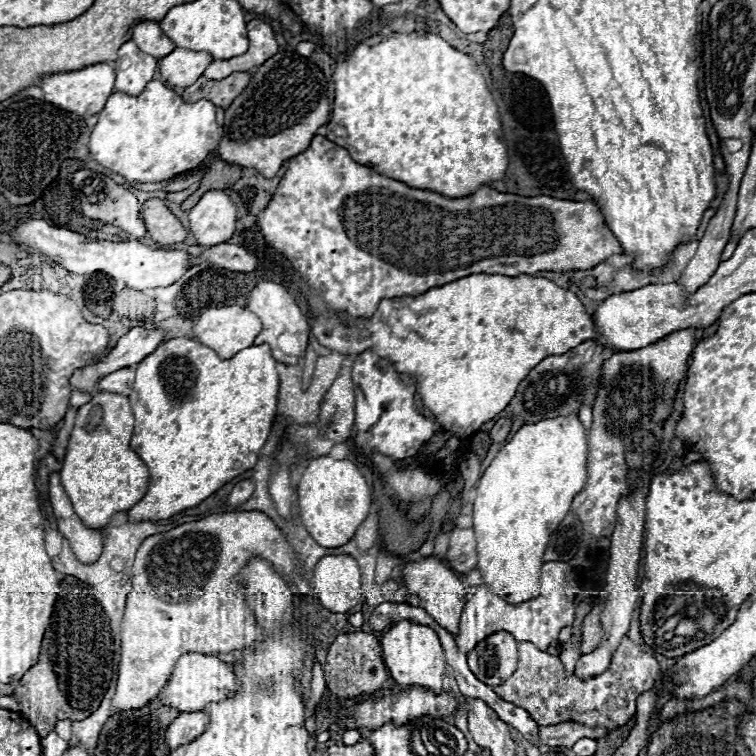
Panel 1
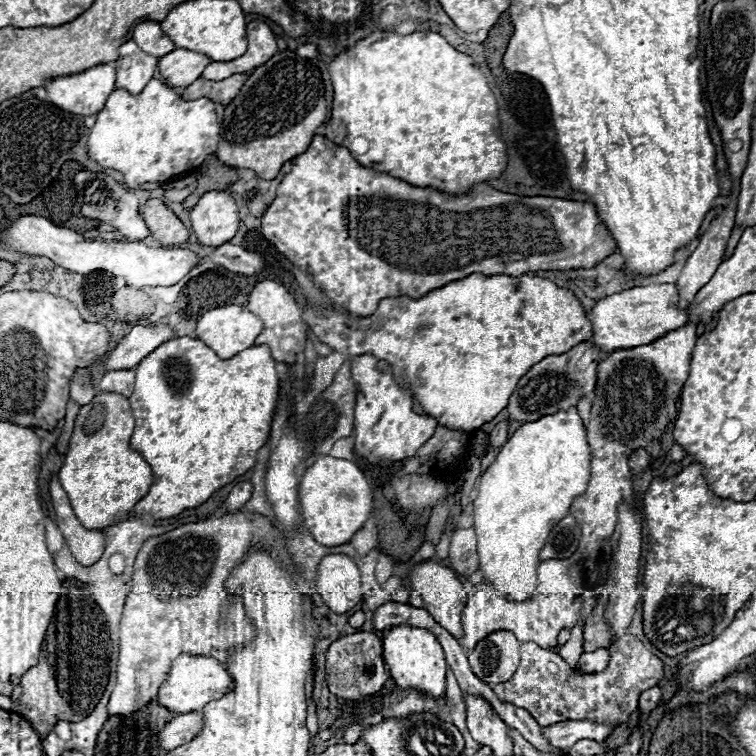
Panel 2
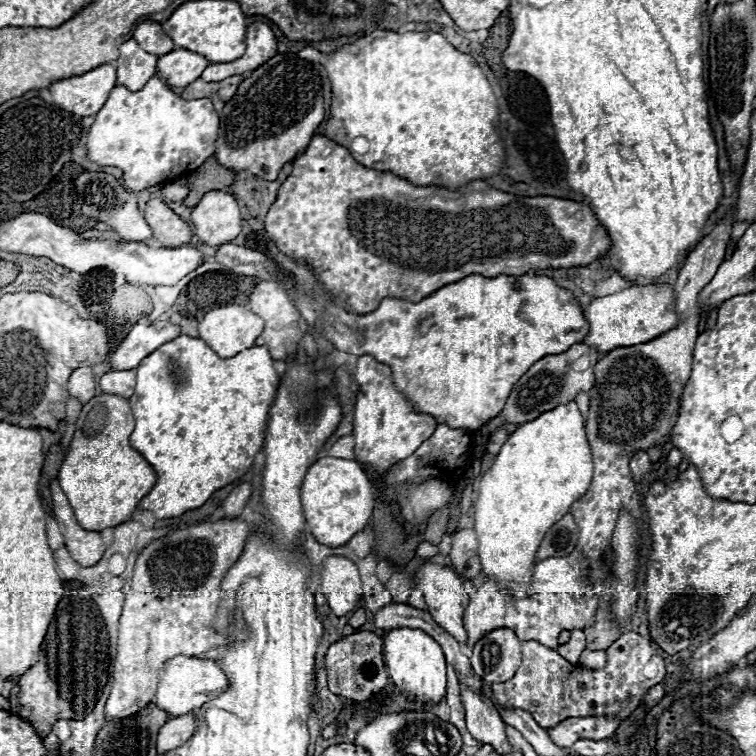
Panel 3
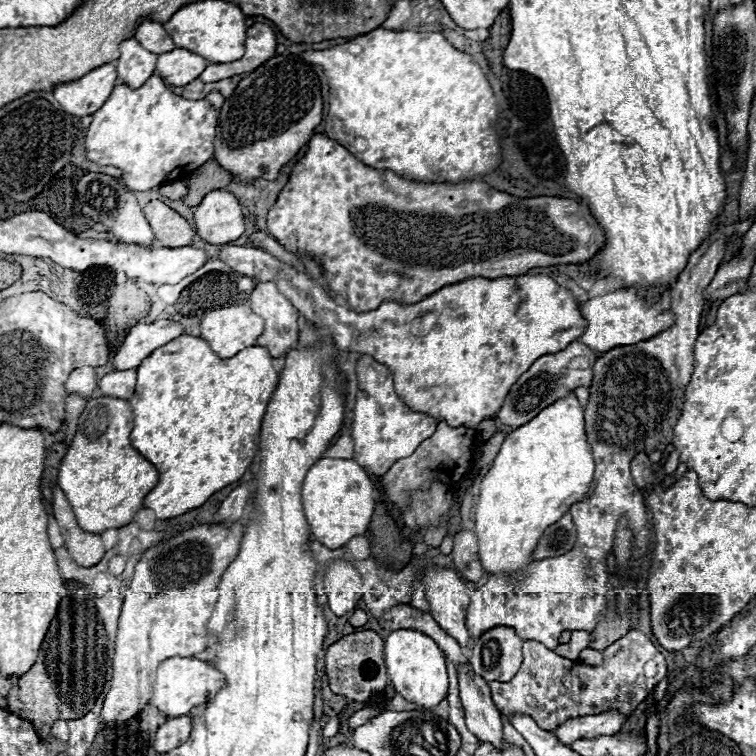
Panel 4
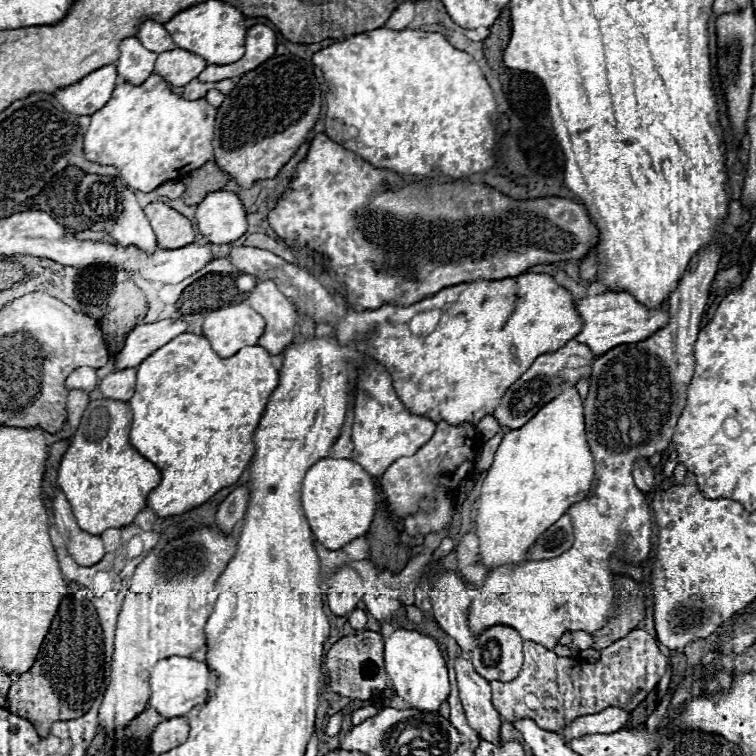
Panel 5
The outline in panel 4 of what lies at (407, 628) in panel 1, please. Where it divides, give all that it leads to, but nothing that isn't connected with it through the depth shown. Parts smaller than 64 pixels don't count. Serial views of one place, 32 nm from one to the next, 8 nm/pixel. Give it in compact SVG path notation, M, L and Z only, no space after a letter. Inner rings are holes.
M408 628L390 632L384 644L384 660L396 692L404 696L408 702L418 704L422 708L434 708L446 698L448 694L446 660L438 644L424 632Z

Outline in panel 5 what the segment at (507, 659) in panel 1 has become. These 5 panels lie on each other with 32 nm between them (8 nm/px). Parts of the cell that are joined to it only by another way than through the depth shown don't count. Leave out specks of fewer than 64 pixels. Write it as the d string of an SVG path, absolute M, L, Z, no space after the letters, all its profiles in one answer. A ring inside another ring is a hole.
M494 626L488 628L486 632L482 632L478 636L478 644L472 650L472 664L474 670L486 678L488 682L492 680L500 680L500 682L510 682L514 680L514 676L518 674L518 668L522 668L522 638L518 636L518 632L510 626Z

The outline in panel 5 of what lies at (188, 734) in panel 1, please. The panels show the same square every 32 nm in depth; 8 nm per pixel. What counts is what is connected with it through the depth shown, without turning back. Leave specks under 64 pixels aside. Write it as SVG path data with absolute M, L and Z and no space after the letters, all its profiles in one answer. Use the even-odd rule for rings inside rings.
M170 718L158 724L158 728L152 734L150 748L154 750L154 754L164 754L170 748L176 748L178 744L182 744L188 738L188 732L190 732L190 726L186 718Z

